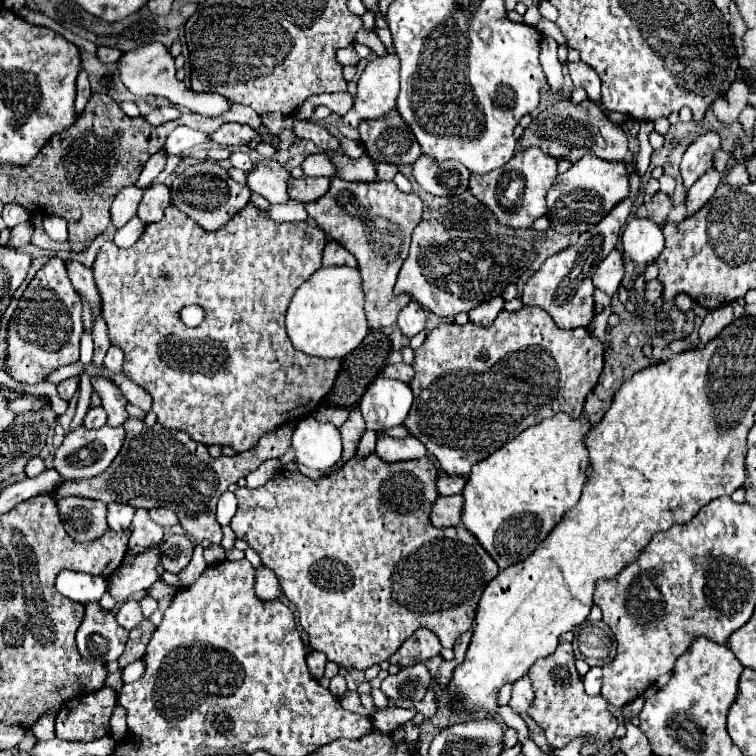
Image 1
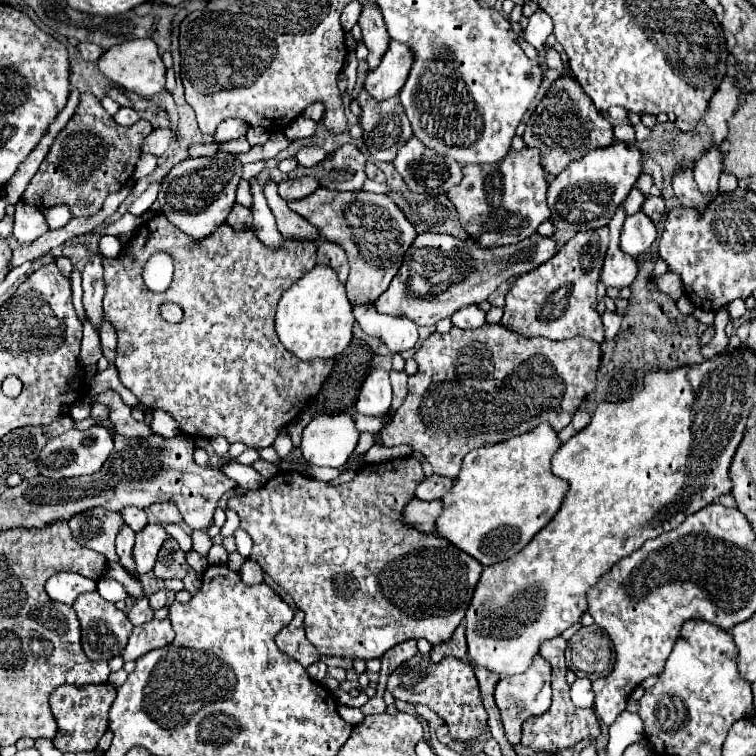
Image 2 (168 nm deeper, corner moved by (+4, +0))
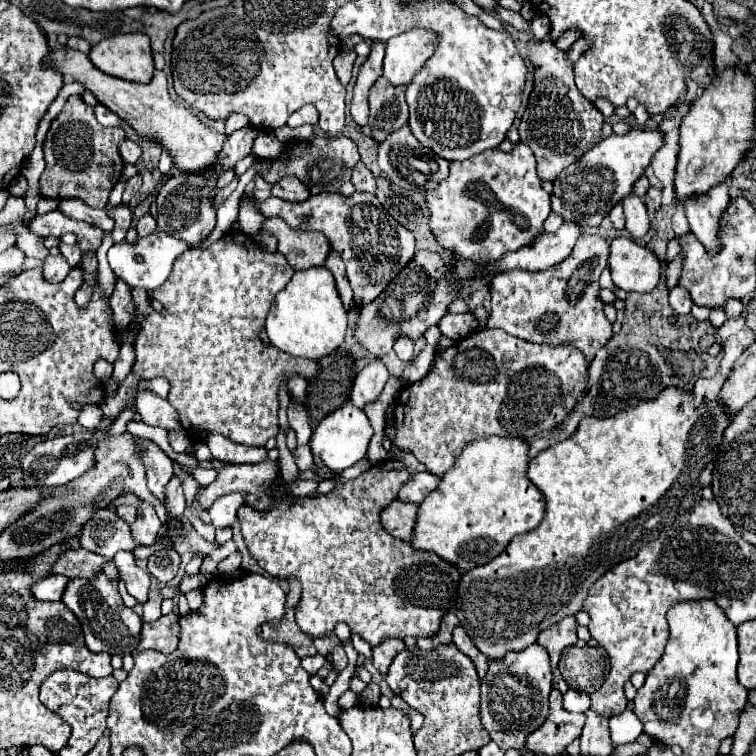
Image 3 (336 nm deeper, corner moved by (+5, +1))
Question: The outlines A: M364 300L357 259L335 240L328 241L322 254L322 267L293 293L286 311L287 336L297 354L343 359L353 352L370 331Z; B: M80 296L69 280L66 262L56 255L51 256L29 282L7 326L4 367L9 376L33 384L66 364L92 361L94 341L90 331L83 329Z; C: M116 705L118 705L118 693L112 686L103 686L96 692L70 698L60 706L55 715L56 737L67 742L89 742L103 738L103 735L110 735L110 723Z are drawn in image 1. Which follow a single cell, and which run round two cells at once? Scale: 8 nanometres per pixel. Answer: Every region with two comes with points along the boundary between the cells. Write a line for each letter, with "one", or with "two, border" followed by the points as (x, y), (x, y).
A: two, border (322, 267), (349, 266), (357, 269)
B: two, border (84, 330), (79, 338), (80, 360)
C: one

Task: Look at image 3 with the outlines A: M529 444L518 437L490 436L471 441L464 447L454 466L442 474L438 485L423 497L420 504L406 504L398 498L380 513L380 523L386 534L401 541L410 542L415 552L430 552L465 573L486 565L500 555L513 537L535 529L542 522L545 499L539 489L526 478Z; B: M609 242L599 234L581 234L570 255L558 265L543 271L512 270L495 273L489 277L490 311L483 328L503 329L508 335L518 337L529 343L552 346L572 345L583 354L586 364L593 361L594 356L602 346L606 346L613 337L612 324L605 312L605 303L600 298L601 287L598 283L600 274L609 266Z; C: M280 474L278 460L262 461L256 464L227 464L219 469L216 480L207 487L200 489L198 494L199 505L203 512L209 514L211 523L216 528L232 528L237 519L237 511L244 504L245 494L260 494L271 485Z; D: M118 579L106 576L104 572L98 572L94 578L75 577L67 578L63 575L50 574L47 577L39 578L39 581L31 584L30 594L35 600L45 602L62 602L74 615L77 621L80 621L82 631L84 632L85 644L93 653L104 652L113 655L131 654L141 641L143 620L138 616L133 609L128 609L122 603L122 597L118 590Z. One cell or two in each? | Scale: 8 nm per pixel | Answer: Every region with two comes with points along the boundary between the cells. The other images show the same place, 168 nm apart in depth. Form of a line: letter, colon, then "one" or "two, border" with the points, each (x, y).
A: two, border (419, 504), (414, 517), (413, 530), (410, 533), (410, 541)
B: one
C: two, border (245, 493), (232, 491), (222, 495), (206, 511)
D: two, border (69, 578), (61, 595), (61, 601)

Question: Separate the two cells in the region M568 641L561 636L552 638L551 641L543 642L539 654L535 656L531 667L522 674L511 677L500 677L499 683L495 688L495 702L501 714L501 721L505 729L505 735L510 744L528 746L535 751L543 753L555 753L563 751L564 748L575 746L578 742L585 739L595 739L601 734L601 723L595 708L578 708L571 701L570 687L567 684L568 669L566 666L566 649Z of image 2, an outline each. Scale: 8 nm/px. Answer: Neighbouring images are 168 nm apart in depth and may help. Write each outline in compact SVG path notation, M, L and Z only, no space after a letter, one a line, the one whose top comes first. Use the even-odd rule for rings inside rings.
M561 636L552 638L551 641L543 642L539 654L550 665L552 672L552 701L551 706L544 714L528 717L522 725L522 738L520 744L528 746L535 751L543 753L555 753L563 751L564 748L575 746L578 742L585 739L595 739L601 734L601 723L595 708L578 708L571 701L570 687L567 684L568 669L566 666L566 649L568 641Z
M540 654L535 656L531 667L522 674L500 677L495 688L495 702L501 714L505 735L510 744L517 745L522 738L522 725L528 717L544 714L552 701L552 672L550 665Z

